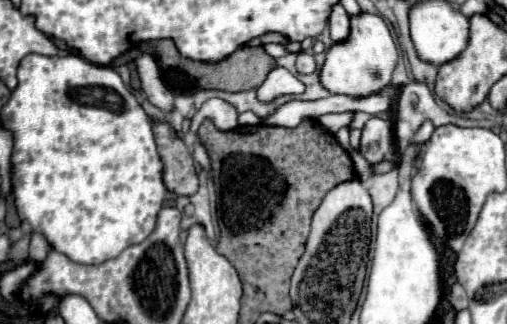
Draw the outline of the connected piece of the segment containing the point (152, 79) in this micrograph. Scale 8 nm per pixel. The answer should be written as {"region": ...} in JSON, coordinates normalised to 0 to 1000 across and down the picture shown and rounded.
{"region":[[[278,167],[266,185],[270,228],[278,247],[278,272],[298,321],[306,321],[318,340],[337,340],[341,333],[341,290],[325,272],[325,259],[314,241],[314,204],[298,167]]]}

